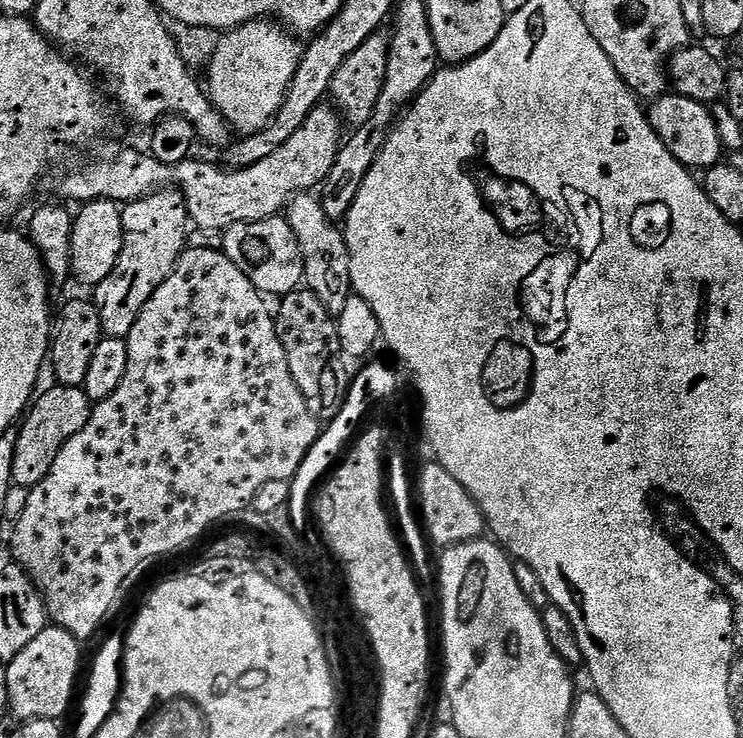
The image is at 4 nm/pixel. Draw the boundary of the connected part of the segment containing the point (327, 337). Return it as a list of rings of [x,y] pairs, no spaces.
[[[307,290],[290,292],[279,304],[280,309],[274,312],[276,333],[282,342],[282,350],[286,350],[290,374],[306,398],[310,414],[314,414],[321,422],[331,422],[338,413],[344,411],[344,399],[348,397],[350,387],[349,361],[342,350],[342,342],[338,342],[336,316],[328,312],[326,306],[322,306],[313,292]]]

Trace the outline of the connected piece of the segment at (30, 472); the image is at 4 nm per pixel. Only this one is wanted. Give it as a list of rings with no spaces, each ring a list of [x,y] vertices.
[[[51,386],[33,399],[22,423],[18,428],[18,442],[14,446],[14,474],[12,483],[31,490],[50,474],[50,466],[54,466],[54,458],[58,458],[58,450],[86,426],[94,404],[88,399],[83,388],[61,388]]]

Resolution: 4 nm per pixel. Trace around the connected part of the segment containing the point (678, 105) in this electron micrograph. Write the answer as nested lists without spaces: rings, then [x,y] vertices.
[[[665,94],[651,101],[646,111],[654,134],[662,138],[662,146],[666,146],[666,150],[670,150],[670,154],[674,154],[674,158],[682,162],[685,168],[710,169],[721,163],[720,155],[725,149],[718,138],[718,126],[714,122],[711,107],[707,103],[695,101],[692,97]]]

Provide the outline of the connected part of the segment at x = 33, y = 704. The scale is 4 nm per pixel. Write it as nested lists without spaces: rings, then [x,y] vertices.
[[[49,626],[12,660],[7,661],[8,707],[20,722],[55,720],[68,712],[72,704],[72,691],[76,688],[76,675],[80,672],[81,641],[64,628]]]

